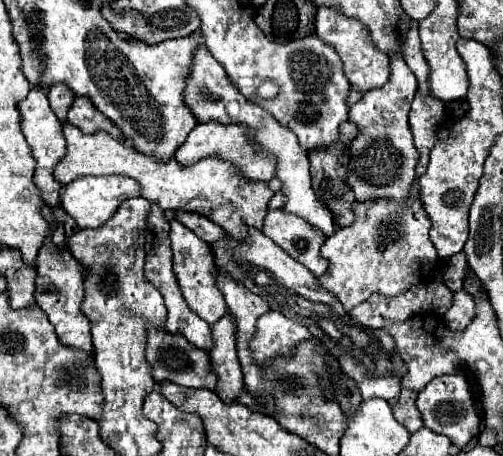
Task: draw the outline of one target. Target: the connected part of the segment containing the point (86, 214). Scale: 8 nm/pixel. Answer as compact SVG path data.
M80 176L64 188L62 208L76 220L78 228L98 228L126 198L140 196L140 184L128 176Z

